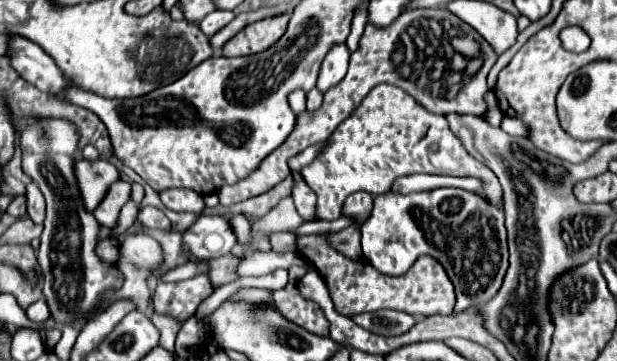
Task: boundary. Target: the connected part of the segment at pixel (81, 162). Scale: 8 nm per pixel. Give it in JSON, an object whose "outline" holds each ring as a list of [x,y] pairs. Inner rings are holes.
{"outline":[[[76,159],[76,181],[80,183],[80,199],[84,199],[84,209],[92,213],[96,205],[102,201],[106,195],[108,187],[118,181],[118,169],[104,161],[88,161],[88,159]]]}

